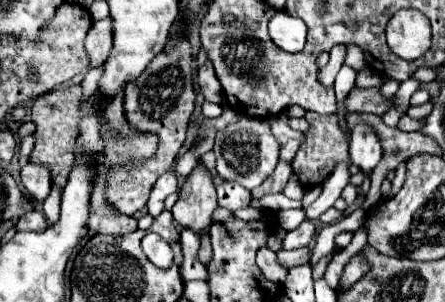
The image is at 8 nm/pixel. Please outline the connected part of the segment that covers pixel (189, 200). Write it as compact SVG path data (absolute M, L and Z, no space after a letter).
M197 160L197 166L179 188L179 200L173 206L173 218L183 228L203 232L211 224L213 210L217 208L217 194L211 172Z

